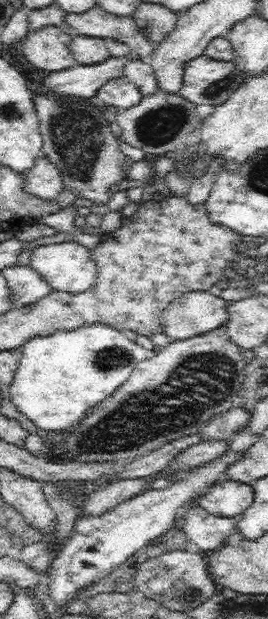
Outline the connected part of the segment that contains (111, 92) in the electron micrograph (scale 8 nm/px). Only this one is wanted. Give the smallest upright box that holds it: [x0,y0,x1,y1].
[97,74,142,109]

